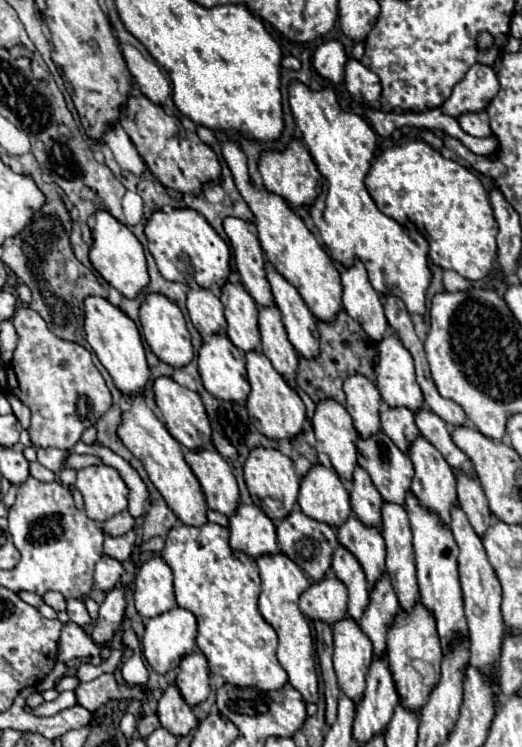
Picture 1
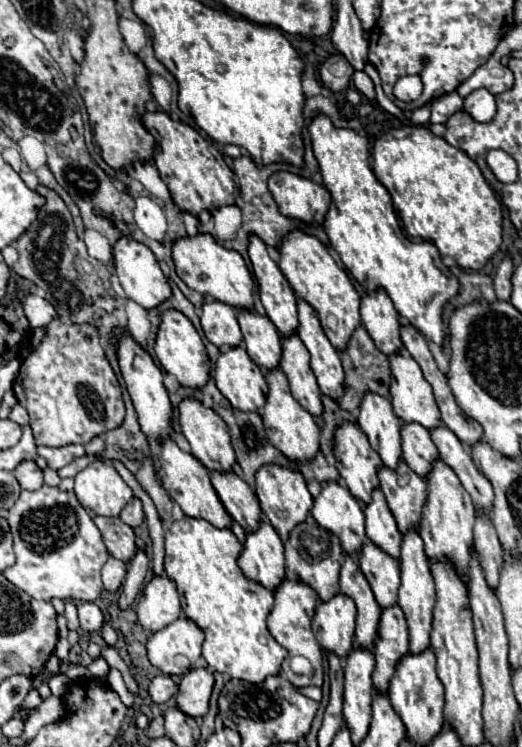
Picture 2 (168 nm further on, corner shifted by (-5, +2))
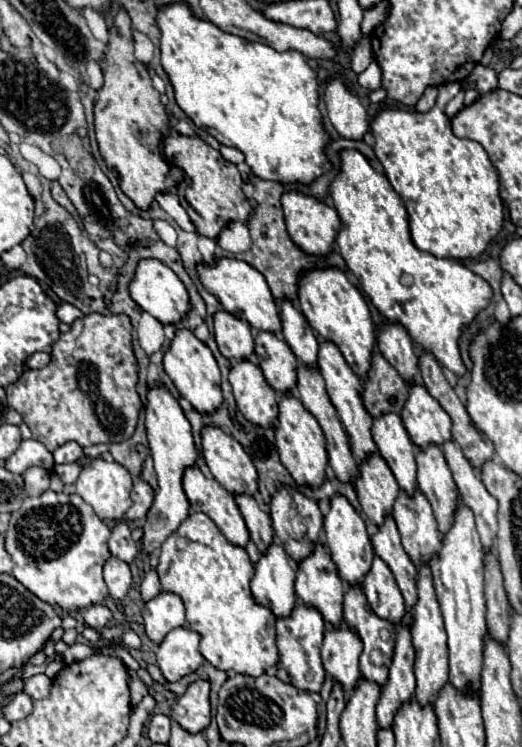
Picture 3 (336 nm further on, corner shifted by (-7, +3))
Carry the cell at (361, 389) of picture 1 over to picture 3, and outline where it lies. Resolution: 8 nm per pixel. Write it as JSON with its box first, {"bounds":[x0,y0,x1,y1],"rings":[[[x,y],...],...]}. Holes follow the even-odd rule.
{"bounds":[372,413,418,495],"rings":[[[382,413],[372,421],[372,439],[378,447],[378,453],[384,457],[392,469],[400,489],[408,495],[416,491],[416,461],[414,455],[418,447],[412,443],[408,431],[402,425],[402,419],[396,413]]]}

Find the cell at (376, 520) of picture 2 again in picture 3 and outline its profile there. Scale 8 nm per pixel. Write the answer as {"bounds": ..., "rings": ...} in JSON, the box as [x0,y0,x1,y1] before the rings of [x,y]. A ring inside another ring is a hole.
{"bounds":[372,515,416,621],"rings":[[[388,515],[384,523],[378,527],[376,535],[372,537],[372,547],[376,555],[388,563],[396,577],[396,583],[406,601],[404,621],[408,621],[408,605],[412,605],[412,597],[416,597],[416,567],[404,551],[404,547],[400,545],[400,533],[396,529],[396,521],[392,515]]]}

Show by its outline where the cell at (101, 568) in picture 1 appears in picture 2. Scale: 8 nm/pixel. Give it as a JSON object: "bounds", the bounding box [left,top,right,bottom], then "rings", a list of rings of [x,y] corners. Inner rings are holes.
{"bounds":[102,558,126,592],"rings":[[[108,558],[108,562],[102,566],[102,582],[104,582],[104,588],[108,592],[116,592],[120,590],[122,582],[124,582],[124,576],[126,576],[126,564],[118,558]]]}

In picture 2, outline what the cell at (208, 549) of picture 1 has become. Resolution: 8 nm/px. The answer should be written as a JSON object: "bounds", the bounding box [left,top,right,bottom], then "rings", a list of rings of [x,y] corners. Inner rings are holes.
{"bounds":[164,516,288,684],"rings":[[[184,516],[166,532],[164,572],[176,582],[184,614],[206,634],[202,656],[208,666],[230,678],[260,684],[266,676],[280,672],[288,652],[272,638],[266,626],[274,596],[242,574],[238,550],[242,550],[242,544],[232,530],[214,528],[204,518]]]}

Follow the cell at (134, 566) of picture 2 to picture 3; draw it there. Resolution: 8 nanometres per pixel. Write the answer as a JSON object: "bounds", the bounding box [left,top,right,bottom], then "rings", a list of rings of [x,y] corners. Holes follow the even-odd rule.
{"bounds":[142,385,196,555],"rings":[[[164,385],[148,387],[146,391],[146,435],[154,459],[154,469],[158,475],[158,491],[154,495],[154,503],[146,515],[144,523],[144,537],[142,537],[142,553],[150,555],[154,549],[158,549],[166,537],[178,529],[178,525],[188,517],[190,503],[186,499],[186,493],[182,489],[182,471],[196,463],[196,445],[192,439],[192,427],[178,405],[178,401],[172,397],[172,393]]]}

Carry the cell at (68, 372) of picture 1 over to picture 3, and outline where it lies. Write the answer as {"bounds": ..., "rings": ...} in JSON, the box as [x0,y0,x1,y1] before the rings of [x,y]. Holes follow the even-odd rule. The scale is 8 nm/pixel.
{"bounds":[6,315,142,451],"rings":[[[84,315],[70,325],[68,333],[62,333],[60,339],[54,341],[50,363],[46,367],[26,369],[16,383],[6,387],[8,405],[22,415],[32,429],[32,437],[36,437],[42,445],[48,445],[48,451],[64,445],[66,441],[76,441],[82,447],[112,441],[120,443],[134,433],[142,401],[136,393],[138,365],[132,353],[130,331],[132,325],[126,315]]]}

